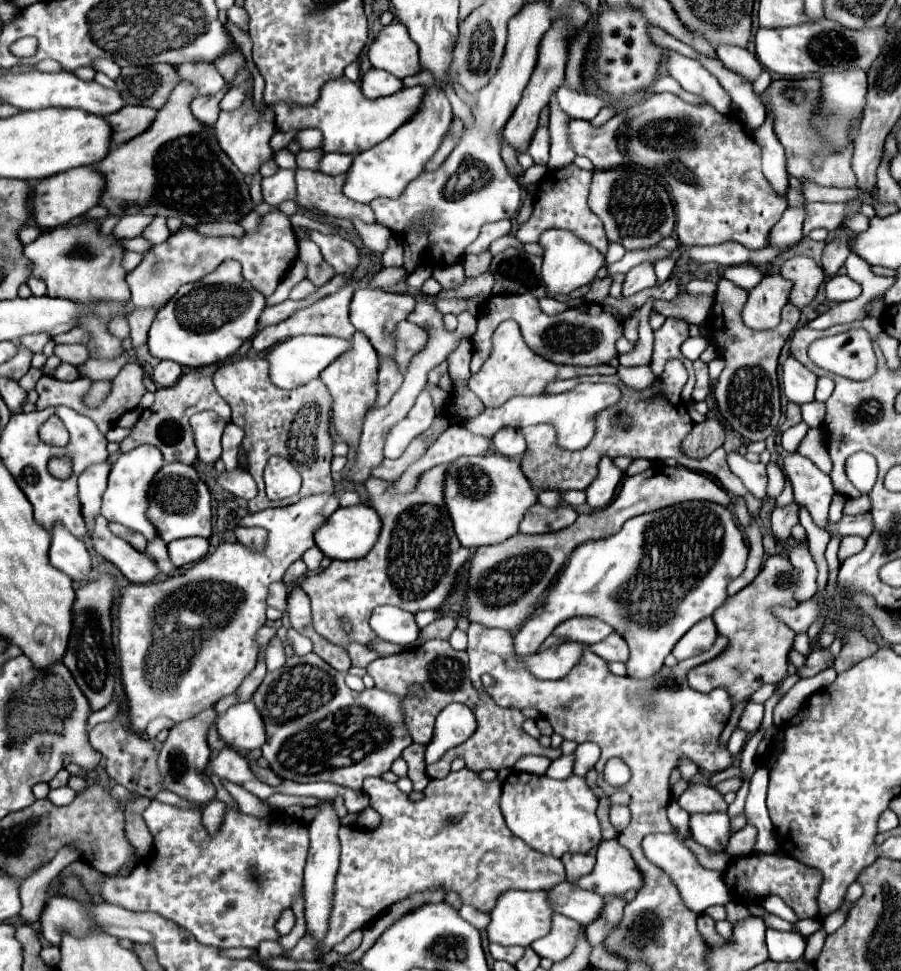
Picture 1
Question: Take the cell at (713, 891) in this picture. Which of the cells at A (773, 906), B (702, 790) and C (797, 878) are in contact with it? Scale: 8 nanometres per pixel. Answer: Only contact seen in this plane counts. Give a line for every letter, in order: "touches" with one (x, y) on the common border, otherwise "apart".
A: apart
B: touches (682, 807)
C: touches (727, 886)

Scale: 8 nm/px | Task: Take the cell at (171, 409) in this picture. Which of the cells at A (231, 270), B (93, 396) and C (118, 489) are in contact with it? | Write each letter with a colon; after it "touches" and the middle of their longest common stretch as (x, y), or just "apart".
A: touches (212, 364)
B: apart
C: touches (150, 444)

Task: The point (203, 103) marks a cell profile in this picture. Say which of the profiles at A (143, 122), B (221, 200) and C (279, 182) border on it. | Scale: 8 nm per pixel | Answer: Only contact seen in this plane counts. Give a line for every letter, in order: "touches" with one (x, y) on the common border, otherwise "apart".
A: apart
B: touches (195, 116)
C: apart

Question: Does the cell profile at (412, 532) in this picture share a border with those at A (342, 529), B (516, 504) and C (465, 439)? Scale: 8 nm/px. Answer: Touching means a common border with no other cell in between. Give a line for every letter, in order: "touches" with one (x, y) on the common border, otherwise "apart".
A: touches (372, 545)
B: touches (449, 514)
C: touches (416, 479)

